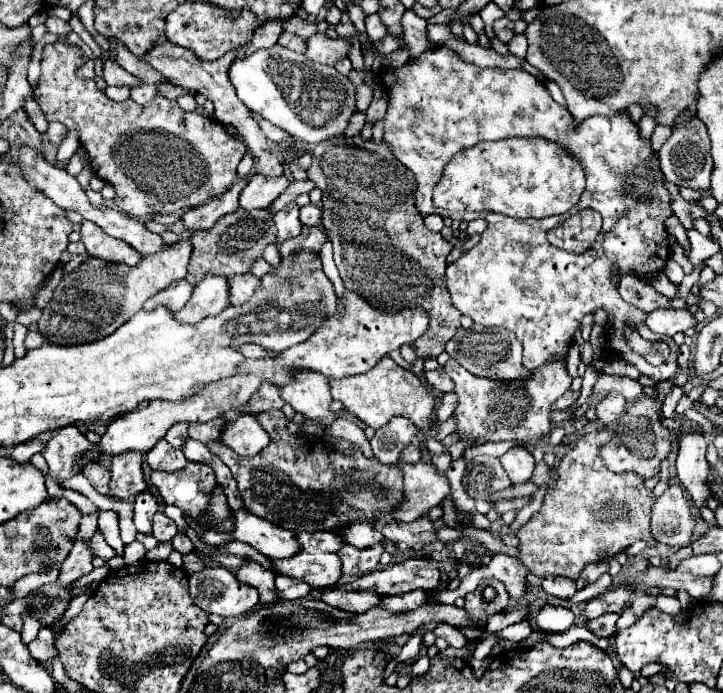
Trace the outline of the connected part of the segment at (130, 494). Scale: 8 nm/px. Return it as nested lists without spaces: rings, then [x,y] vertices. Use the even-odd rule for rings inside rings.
[[[126,452],[112,458],[112,478],[110,478],[110,490],[116,496],[118,492],[126,492],[122,500],[132,500],[138,490],[146,488],[146,480],[142,474],[142,454],[140,452]]]

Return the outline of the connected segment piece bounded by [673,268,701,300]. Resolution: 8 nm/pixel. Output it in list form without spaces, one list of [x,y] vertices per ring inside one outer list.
[[[694,268],[690,274],[687,274],[680,284],[679,292],[673,299],[682,298],[686,300],[688,294],[691,291],[692,286],[698,281],[700,272],[701,271],[699,269]]]

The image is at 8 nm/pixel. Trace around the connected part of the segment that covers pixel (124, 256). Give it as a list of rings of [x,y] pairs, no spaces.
[[[82,222],[82,244],[86,246],[86,252],[94,258],[112,262],[112,264],[124,264],[124,266],[136,266],[142,260],[142,254],[138,254],[134,248],[130,248],[122,240],[114,240],[102,232],[94,222]]]

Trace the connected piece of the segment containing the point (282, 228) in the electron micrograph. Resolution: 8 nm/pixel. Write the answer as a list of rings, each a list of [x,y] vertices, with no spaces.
[[[290,204],[284,210],[274,214],[274,224],[278,228],[278,242],[290,240],[290,238],[300,234],[302,224],[300,224],[298,214],[300,214],[300,206],[298,204]]]

